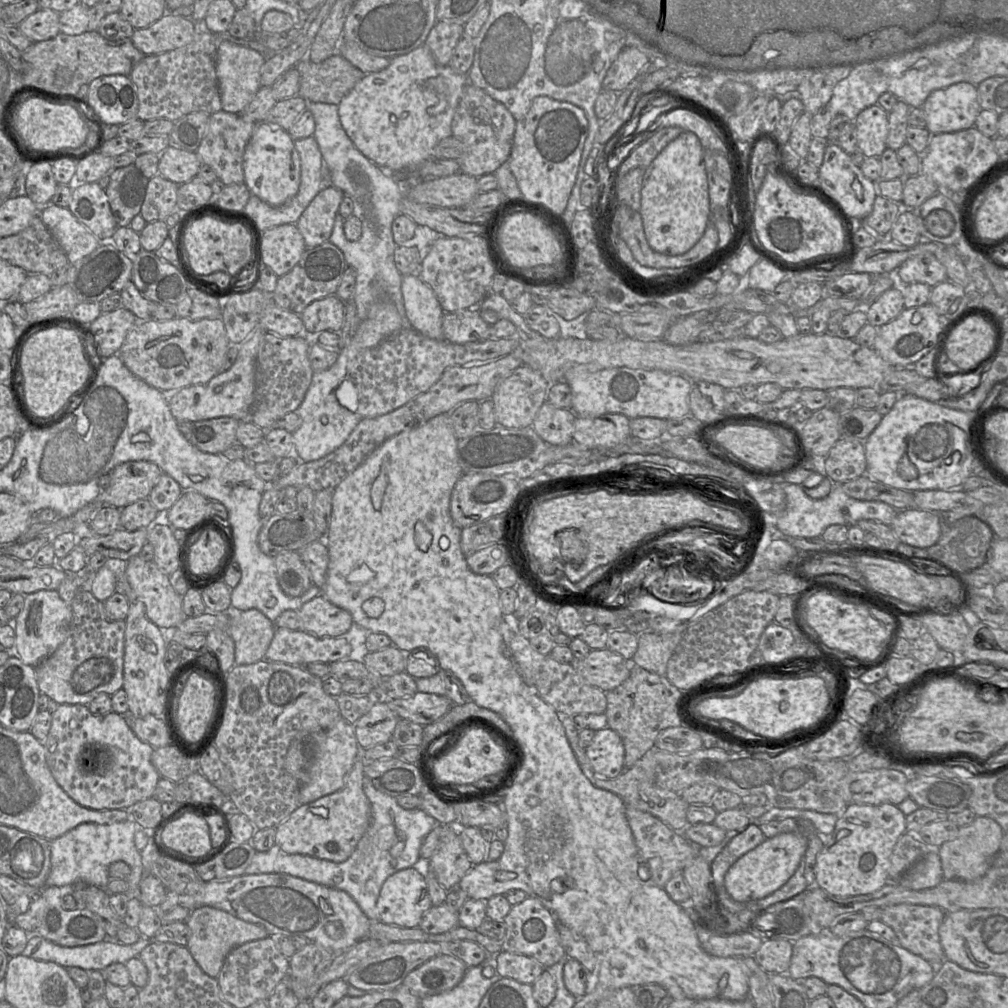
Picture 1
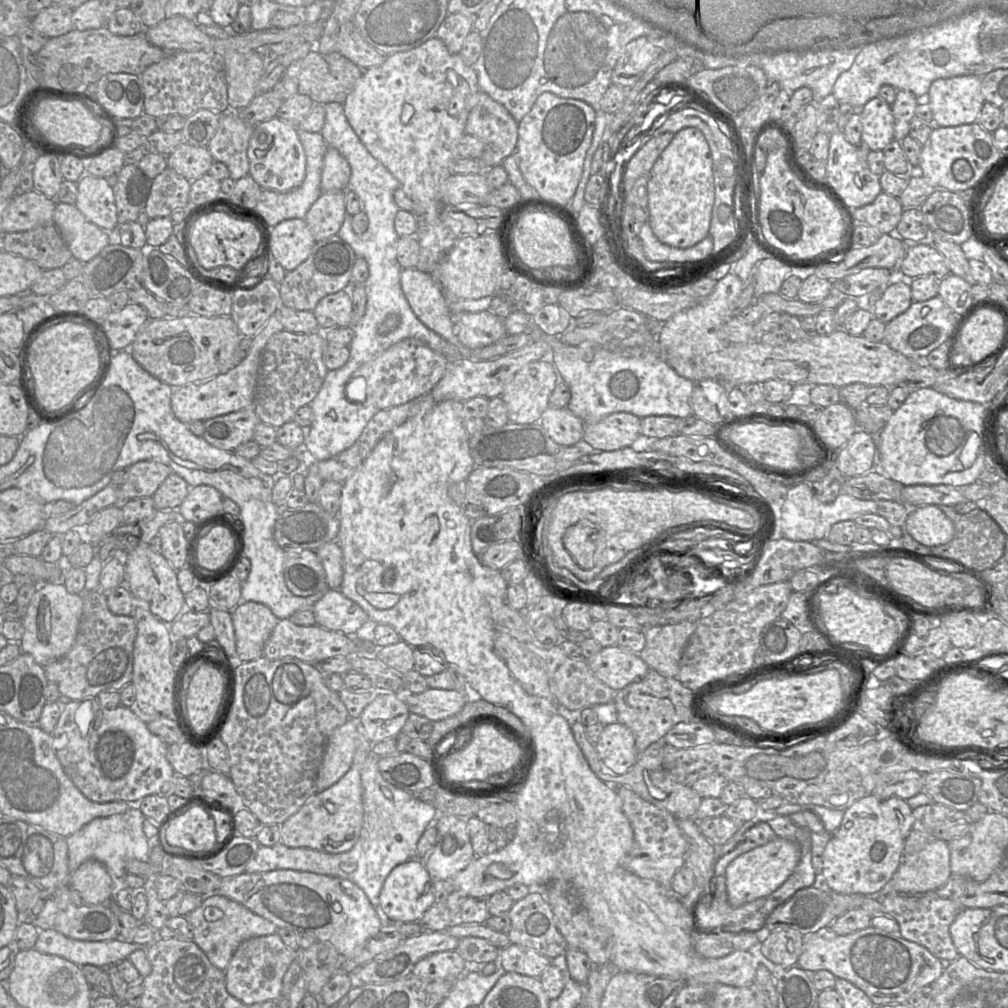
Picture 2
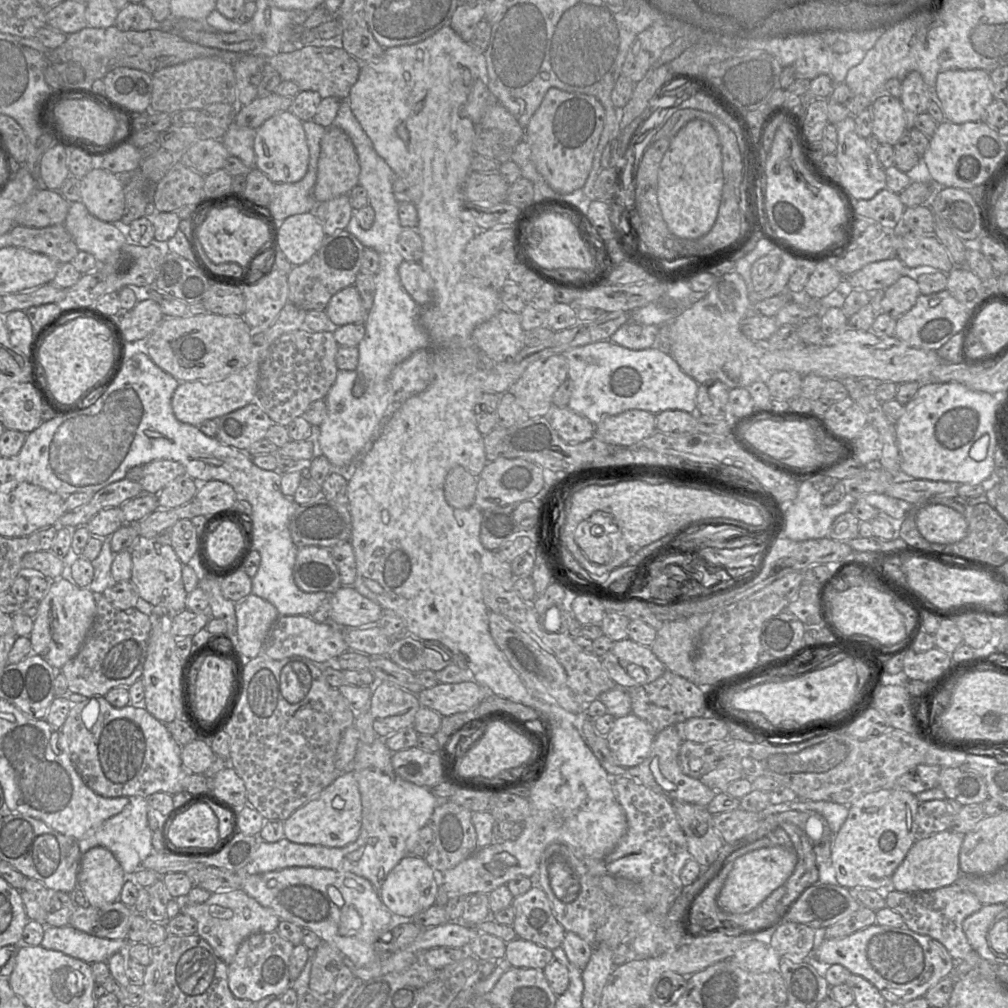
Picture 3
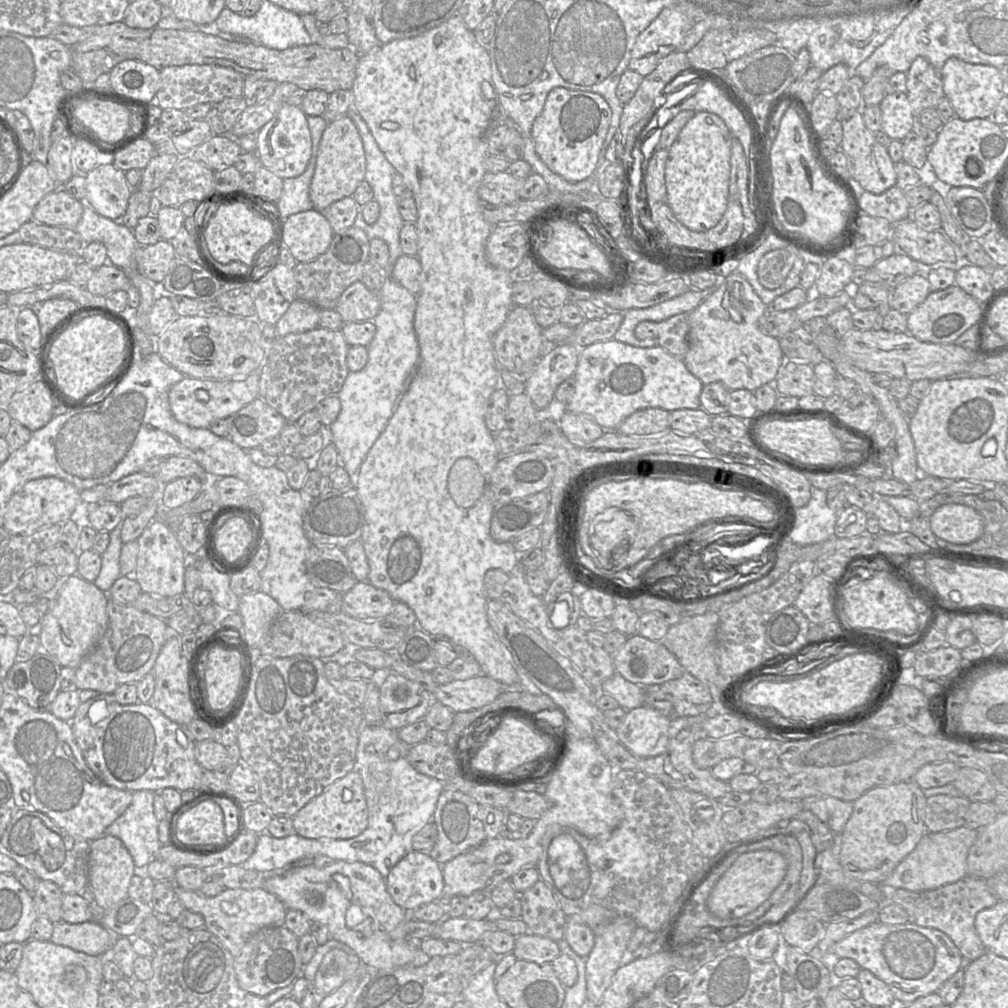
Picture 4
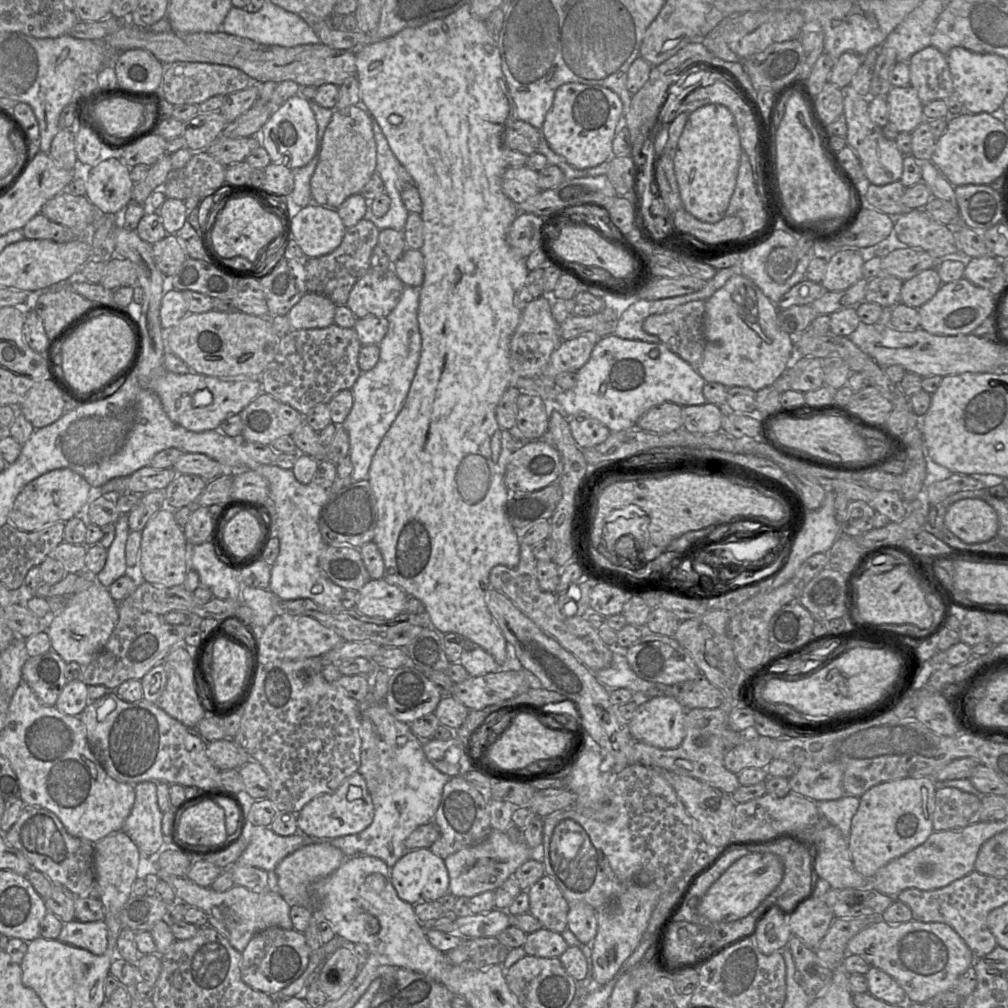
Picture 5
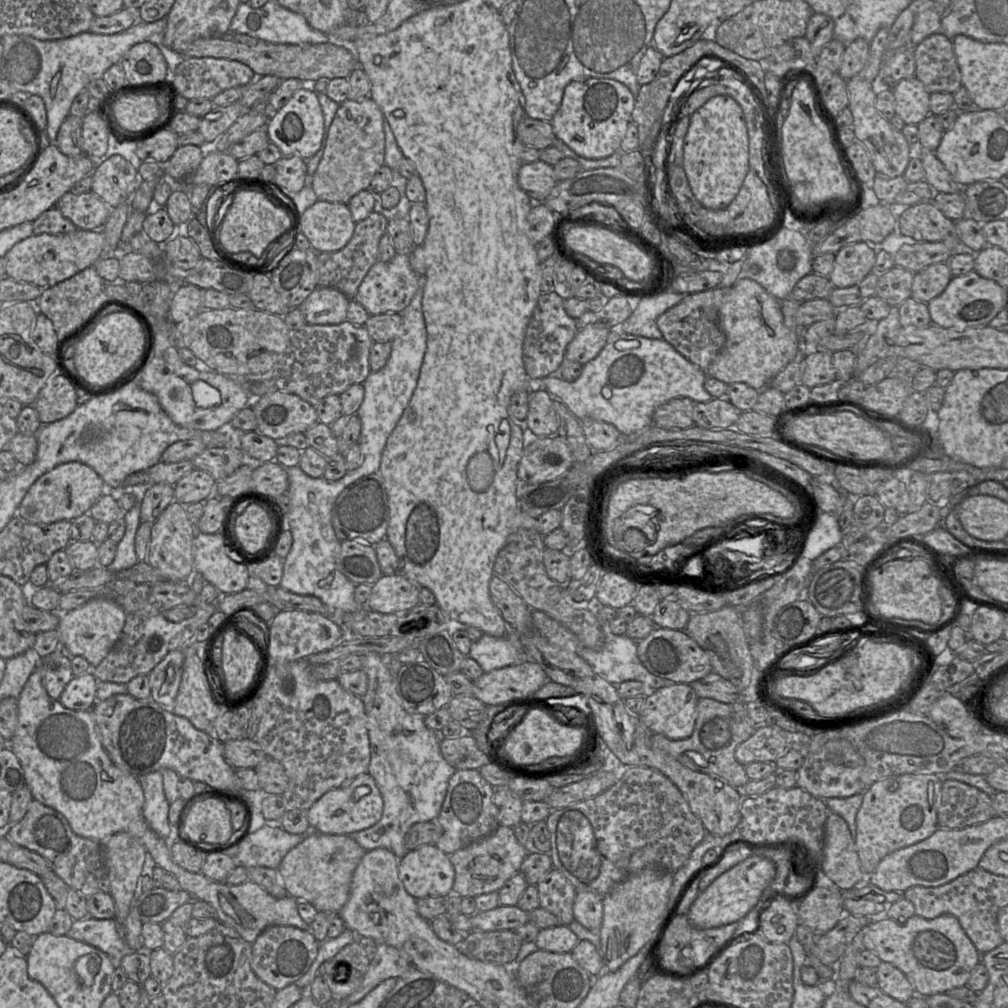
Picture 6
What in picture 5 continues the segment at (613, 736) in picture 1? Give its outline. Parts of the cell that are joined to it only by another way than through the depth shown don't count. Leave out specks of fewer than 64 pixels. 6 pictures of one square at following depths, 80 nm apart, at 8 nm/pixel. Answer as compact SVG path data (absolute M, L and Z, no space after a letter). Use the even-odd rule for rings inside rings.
M657 696L641 704L629 721L634 741L662 749L677 747L685 737L684 708L674 697Z

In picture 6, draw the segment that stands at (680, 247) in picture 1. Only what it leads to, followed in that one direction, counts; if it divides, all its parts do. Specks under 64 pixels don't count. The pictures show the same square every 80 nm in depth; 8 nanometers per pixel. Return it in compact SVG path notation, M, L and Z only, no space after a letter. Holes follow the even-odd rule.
M730 96L709 99L690 116L684 139L683 168L695 198L705 208L726 208L739 193L749 165L749 138L740 105Z

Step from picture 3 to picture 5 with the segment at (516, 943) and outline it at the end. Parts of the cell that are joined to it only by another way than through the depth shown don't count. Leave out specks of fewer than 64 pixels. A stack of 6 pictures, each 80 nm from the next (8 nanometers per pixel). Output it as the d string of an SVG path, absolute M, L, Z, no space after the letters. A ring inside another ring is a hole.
M542 928L527 934L522 947L528 956L558 958L569 946L562 934Z

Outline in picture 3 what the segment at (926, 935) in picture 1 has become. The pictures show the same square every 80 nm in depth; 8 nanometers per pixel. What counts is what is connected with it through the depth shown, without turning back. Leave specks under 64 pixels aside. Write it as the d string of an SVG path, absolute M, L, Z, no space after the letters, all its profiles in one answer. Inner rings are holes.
M952 884L932 891L900 892L888 891L888 887L877 890L885 899L886 906L899 913L905 925L912 931L927 935L939 941L949 952L951 957L962 960L974 951L963 931L963 921L982 908L983 904L971 892L958 884Z

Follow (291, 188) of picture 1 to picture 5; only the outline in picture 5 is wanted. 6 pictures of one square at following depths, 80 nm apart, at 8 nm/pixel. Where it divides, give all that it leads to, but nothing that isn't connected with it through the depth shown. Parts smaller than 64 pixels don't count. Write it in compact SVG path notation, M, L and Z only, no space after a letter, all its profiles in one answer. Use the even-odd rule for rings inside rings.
M298 95L289 98L273 113L259 132L260 145L268 152L271 163L282 164L295 170L307 165L317 149L318 126L311 107L311 100Z

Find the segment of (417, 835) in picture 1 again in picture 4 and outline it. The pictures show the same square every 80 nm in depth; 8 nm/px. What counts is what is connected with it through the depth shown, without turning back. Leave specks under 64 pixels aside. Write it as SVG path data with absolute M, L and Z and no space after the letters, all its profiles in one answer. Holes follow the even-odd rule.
M383 725L363 726L359 732L356 751L355 769L362 779L364 795L368 809L368 825L358 836L351 839L318 838L308 839L296 833L284 838L275 838L267 832L257 837L256 849L253 854L240 866L244 869L258 872L269 872L275 869L288 869L292 864L303 859L328 857L334 861L362 862L374 867L386 879L390 870L410 850L413 836L425 825L431 822L437 801L444 789L444 782L417 772L407 759L409 749L413 745L403 742L397 733L398 730L385 728Z

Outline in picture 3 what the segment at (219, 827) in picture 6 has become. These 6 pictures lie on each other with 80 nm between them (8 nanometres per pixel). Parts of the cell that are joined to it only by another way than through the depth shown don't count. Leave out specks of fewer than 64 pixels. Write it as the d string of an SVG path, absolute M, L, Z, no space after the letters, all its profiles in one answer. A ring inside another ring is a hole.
M198 803L177 816L163 831L173 848L207 850L217 842L218 820L210 805Z

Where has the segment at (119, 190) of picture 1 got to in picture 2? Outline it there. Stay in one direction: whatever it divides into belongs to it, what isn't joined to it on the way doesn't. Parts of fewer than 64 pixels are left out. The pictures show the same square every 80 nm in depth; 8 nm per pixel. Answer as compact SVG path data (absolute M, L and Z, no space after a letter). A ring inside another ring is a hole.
M124 165L117 177L118 181L113 191L118 224L137 221L139 214L145 212L152 180L138 165Z

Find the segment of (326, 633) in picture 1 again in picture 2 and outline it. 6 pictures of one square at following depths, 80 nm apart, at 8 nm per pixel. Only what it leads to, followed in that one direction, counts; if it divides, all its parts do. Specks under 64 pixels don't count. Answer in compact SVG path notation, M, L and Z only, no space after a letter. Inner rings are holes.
M328 589L313 606L316 625L354 635L369 620L367 613L339 589Z

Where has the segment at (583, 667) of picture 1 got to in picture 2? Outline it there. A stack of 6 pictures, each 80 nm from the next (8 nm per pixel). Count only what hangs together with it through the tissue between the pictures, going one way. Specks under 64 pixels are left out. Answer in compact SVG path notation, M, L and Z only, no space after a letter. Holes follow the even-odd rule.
M618 645L603 647L587 663L594 675L614 691L641 680L650 669L639 653Z

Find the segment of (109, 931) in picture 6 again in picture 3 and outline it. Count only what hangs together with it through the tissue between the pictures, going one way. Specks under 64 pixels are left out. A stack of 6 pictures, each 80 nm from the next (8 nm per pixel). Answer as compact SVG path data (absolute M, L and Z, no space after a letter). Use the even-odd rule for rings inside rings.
M67 925L46 927L40 945L92 964L107 962L113 954L127 948L129 944L127 938L114 940L100 938Z

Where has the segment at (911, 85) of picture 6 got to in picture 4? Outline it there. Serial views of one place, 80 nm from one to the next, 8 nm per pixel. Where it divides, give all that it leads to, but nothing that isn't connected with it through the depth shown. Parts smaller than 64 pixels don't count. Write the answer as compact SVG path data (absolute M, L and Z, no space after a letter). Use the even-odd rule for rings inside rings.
M906 93L886 94L879 107L881 130L891 140L902 140L912 130L916 121Z

